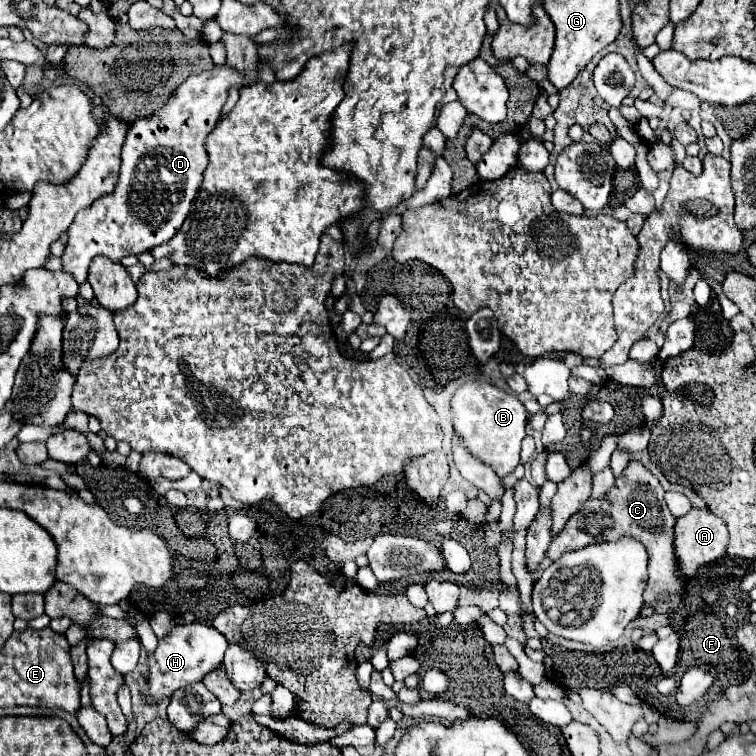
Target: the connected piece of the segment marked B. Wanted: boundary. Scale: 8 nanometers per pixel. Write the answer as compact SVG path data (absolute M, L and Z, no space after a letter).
M466 381L462 387L458 387L458 391L454 393L452 397L452 403L450 403L450 413L452 413L452 427L454 427L454 433L460 437L460 441L464 441L464 447L476 457L480 459L482 463L490 465L498 477L504 477L508 475L510 471L514 471L514 467L518 465L520 461L520 445L522 445L522 439L526 437L526 419L528 419L528 413L524 409L524 405L518 401L516 395L510 395L506 391L502 391L500 387L488 383L488 381Z

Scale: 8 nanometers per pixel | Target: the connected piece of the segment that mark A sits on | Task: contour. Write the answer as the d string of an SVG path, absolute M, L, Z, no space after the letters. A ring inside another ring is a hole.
M692 509L684 517L676 521L674 527L674 547L678 551L678 561L682 567L682 575L686 579L696 577L696 569L706 561L716 561L726 555L728 547L728 527L726 523L714 515L710 509Z

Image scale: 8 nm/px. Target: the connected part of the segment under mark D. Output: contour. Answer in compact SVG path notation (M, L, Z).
M218 65L212 71L204 71L200 75L188 77L162 109L158 109L148 119L138 119L132 123L122 147L122 169L120 169L118 187L110 195L104 195L102 199L96 199L90 207L82 209L74 217L74 223L68 229L66 249L60 259L62 259L62 269L68 271L78 285L86 283L88 269L94 257L106 255L112 261L120 261L126 255L138 255L156 245L162 245L178 233L178 229L182 227L190 211L190 203L198 193L202 173L208 165L208 153L204 147L206 137L214 129L216 121L220 119L222 107L228 101L230 87L240 89L244 85L246 85L244 73L228 65Z

